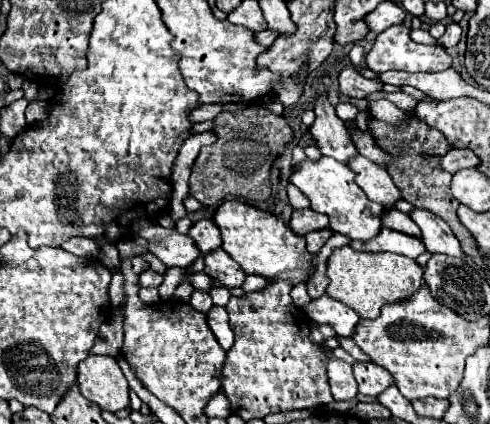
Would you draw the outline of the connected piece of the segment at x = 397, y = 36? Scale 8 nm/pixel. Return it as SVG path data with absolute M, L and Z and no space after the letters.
M400 24L400 26L390 26L382 34L378 34L372 50L366 56L366 64L368 64L370 70L374 70L378 74L382 74L386 70L404 70L404 72L408 73L434 73L448 70L452 66L452 56L440 44L433 46L416 44L410 38L410 28Z

